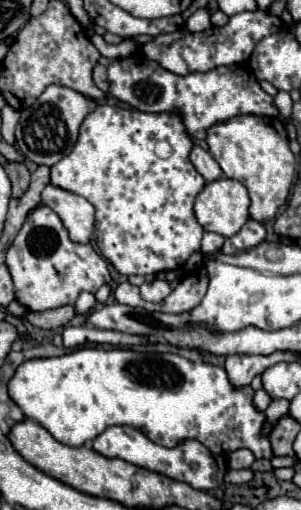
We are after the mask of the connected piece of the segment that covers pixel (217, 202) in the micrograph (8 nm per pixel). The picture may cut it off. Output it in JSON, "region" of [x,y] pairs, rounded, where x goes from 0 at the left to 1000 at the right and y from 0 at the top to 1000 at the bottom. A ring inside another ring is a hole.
{"region":[[[734,347],[648,386],[648,425],[681,453],[781,461],[827,429],[827,382],[801,355]]]}

